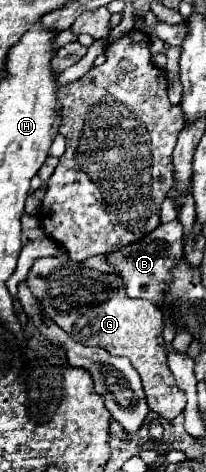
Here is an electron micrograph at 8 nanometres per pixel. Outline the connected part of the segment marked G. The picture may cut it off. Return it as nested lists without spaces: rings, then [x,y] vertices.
[[[56,256],[38,258],[26,276],[26,284],[38,298],[44,314],[52,316],[52,320],[56,320],[56,324],[60,324],[60,328],[72,336],[72,340],[80,340],[88,346],[100,346],[112,356],[130,358],[132,366],[142,378],[148,408],[162,418],[172,420],[184,410],[186,396],[180,388],[176,388],[174,376],[166,362],[168,356],[162,338],[164,316],[150,300],[128,298],[122,288],[108,280],[110,278],[102,278],[88,284],[86,268],[82,270],[82,264],[60,260]]]

